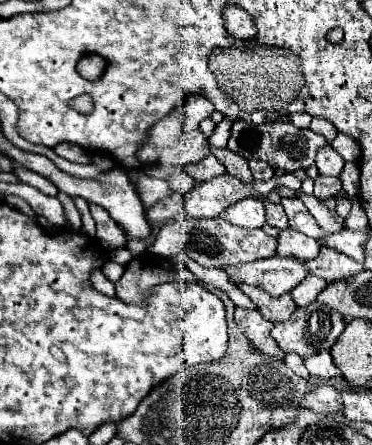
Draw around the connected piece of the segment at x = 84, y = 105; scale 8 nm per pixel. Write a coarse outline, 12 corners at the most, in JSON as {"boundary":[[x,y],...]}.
{"boundary":[[88,93],[72,99],[72,105],[80,113],[92,113],[94,101]]}

